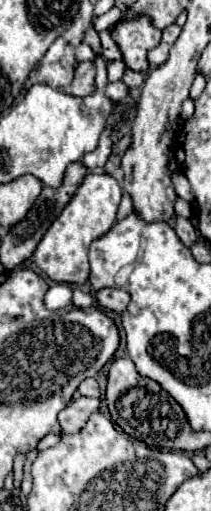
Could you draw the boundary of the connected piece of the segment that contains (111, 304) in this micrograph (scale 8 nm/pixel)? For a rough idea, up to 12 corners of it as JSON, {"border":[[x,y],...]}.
{"border":[[117,287],[99,289],[95,299],[103,309],[121,313],[129,293]]}

